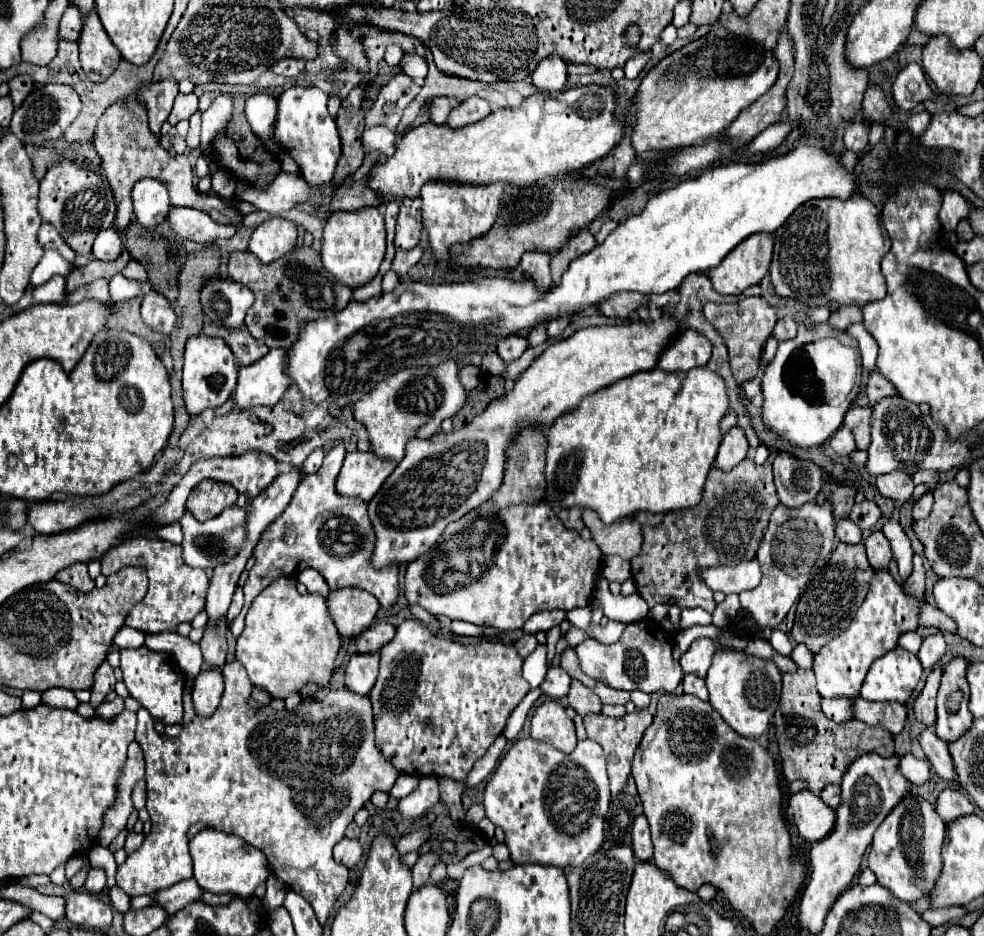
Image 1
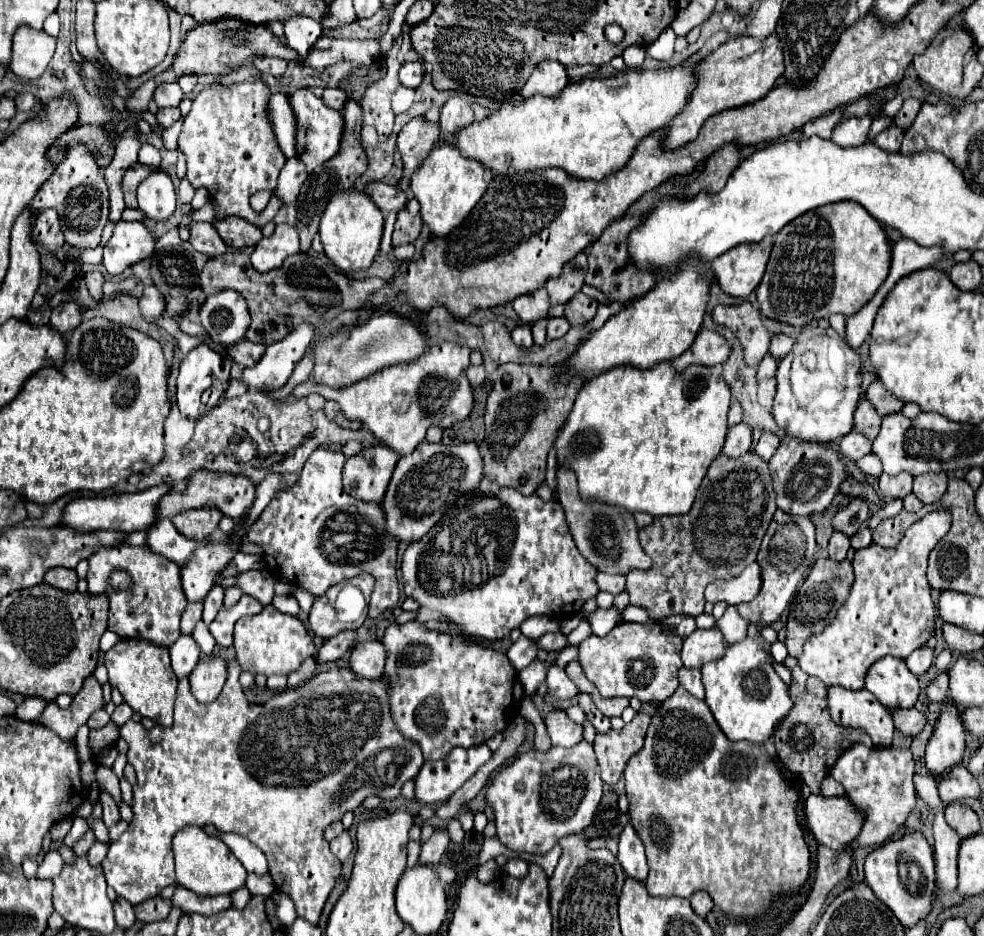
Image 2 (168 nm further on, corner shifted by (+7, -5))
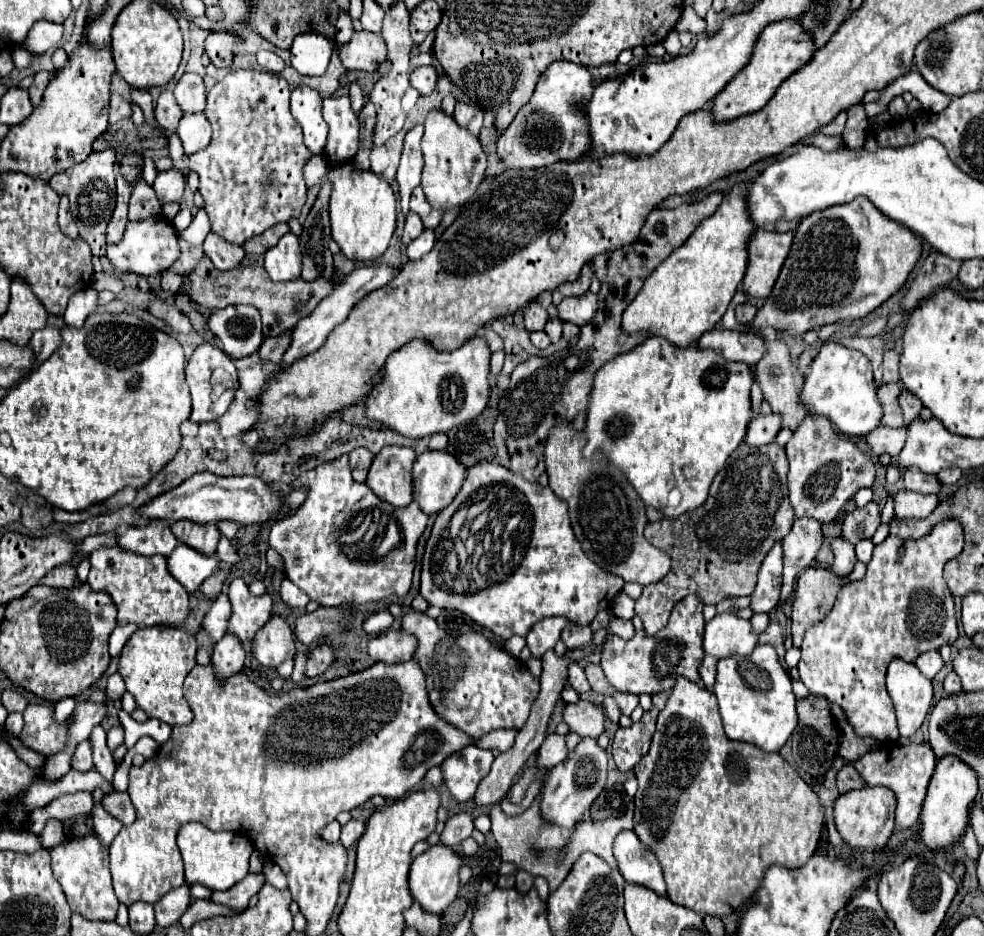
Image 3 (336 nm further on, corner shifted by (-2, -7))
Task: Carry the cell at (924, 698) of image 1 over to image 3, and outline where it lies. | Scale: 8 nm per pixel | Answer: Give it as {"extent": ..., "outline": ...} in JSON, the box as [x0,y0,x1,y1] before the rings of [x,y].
{"extent":[945,671,961,695],"outline":[[[953,671],[945,677],[945,693],[947,693],[947,695],[957,695],[957,693],[961,693],[961,679],[959,679]]]}

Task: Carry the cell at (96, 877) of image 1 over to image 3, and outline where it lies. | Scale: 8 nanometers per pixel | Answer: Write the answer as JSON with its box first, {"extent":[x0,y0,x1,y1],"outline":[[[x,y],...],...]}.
{"extent":[91,803,123,845],"outline":[[[97,803],[91,811],[91,817],[93,817],[93,827],[97,831],[97,835],[103,839],[105,845],[111,845],[113,839],[117,837],[117,833],[123,829],[123,823],[119,819],[115,819],[111,813],[107,813],[107,809]]]}

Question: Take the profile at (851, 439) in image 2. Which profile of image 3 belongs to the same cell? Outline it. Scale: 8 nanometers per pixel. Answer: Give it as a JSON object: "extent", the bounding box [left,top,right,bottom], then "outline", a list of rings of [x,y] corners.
{"extent":[867,425,905,457],"outline":[[[879,425],[875,431],[867,435],[867,443],[873,451],[873,455],[889,453],[891,457],[897,457],[905,445],[905,427],[891,429],[885,425]]]}

